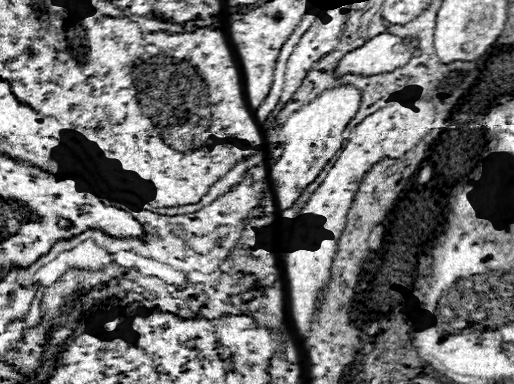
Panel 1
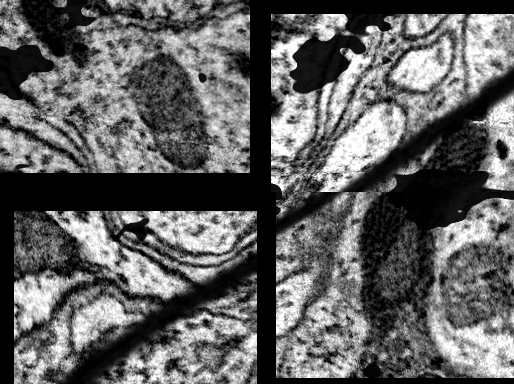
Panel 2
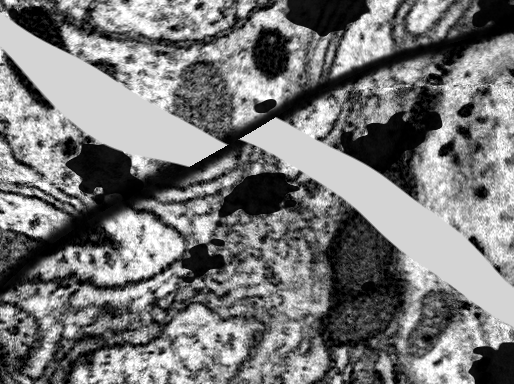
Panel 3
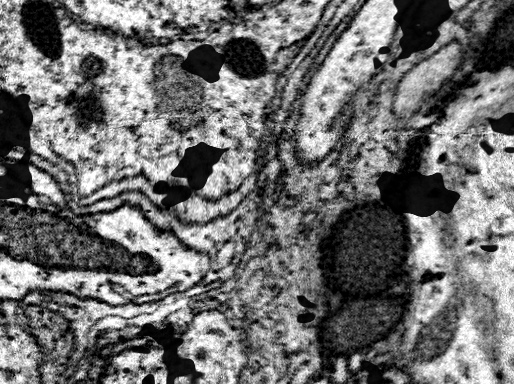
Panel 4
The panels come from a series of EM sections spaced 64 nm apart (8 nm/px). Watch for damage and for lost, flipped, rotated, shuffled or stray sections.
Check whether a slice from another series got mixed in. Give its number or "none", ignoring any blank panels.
none

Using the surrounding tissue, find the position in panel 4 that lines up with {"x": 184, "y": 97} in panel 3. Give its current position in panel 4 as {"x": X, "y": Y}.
{"x": 155, "y": 84}

